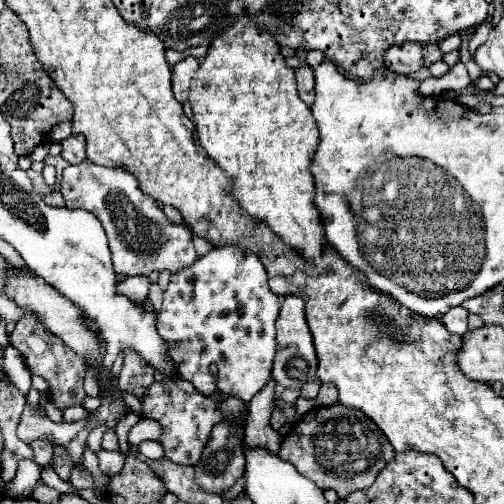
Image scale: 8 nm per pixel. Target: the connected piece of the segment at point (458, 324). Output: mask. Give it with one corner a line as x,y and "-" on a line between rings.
458,305
454,309
450,309
444,317
442,317
442,323
446,325
446,329
454,335
464,335
468,331
468,311

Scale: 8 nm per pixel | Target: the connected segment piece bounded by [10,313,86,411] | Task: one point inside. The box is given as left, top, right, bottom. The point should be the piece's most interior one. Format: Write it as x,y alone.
46,355

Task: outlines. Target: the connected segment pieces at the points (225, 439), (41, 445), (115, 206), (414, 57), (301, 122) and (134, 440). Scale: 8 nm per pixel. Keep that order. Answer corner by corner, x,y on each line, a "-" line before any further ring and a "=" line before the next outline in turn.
222,421
220,425
214,425
208,445
204,447
202,459
194,465
194,479
206,493
224,493
224,489
230,489
244,473
244,457
242,457
242,435
230,429
228,421
=
32,441
30,447
34,449
34,461
40,465
40,467
46,467
50,465
50,459
52,459
52,443
50,441
=
90,161
68,165
62,171
60,193
68,209
86,209
100,219
118,275
150,275
154,269
176,273
198,259
192,245
192,231
186,225
170,223
156,201
140,191
136,177
126,169
100,167
=
404,43
404,45
394,45
384,53
384,61
388,69
394,73
410,75
418,69
424,67
422,59
422,45
420,43
=
240,17
238,23
210,43
208,55
200,61
192,79
190,105
200,145
216,165
226,171
228,187
238,207
268,225
288,247
302,255
308,265
316,265
326,243
320,213
316,213
316,205
312,205
316,187
310,173
310,159
318,145
318,127
310,107
300,101
292,69
284,65
284,57
280,55
280,45
268,33
258,31
248,17
=
141,418
129,431
128,441
132,445
138,445
146,439
152,439
152,441
160,441
160,423
148,418

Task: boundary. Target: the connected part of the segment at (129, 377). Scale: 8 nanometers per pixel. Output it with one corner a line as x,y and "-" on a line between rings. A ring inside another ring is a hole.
136,353
124,355
124,367
118,377
118,387
126,393
132,393
140,401
144,399
144,393
154,383
154,371
150,365
144,365

